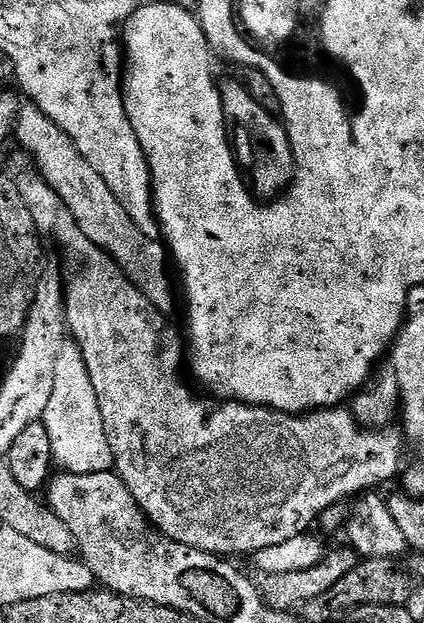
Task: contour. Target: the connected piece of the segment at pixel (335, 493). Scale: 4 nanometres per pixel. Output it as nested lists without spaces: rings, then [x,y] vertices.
[[[33,174],[34,176],[18,176],[17,184],[20,190],[20,195],[24,198],[24,203],[28,206],[29,213],[32,214],[32,219],[36,226],[38,227],[39,232],[43,237],[48,238],[51,236],[52,239],[55,240],[56,243],[62,247],[62,252],[67,256],[68,259],[71,260],[72,263],[75,264],[78,269],[74,272],[74,277],[67,279],[65,281],[65,313],[66,313],[66,327],[68,329],[69,335],[78,344],[80,350],[83,352],[84,362],[87,364],[88,374],[92,380],[92,386],[95,387],[96,390],[96,398],[99,399],[100,406],[100,414],[103,415],[104,422],[104,430],[107,431],[108,443],[112,448],[112,454],[114,455],[114,469],[113,471],[117,472],[118,477],[124,482],[124,486],[128,486],[128,490],[132,494],[132,498],[136,498],[136,502],[142,508],[142,513],[146,515],[147,521],[157,531],[161,532],[163,536],[166,537],[167,540],[175,540],[176,542],[180,542],[184,546],[192,546],[196,550],[204,550],[205,552],[213,552],[215,556],[220,556],[223,558],[238,558],[234,556],[242,556],[247,552],[247,554],[253,554],[259,552],[260,550],[268,550],[268,546],[280,546],[280,542],[288,542],[288,538],[296,538],[297,536],[303,535],[307,530],[313,529],[310,528],[315,527],[316,521],[321,517],[322,512],[324,510],[328,510],[336,503],[345,501],[345,496],[354,496],[357,497],[359,494],[365,493],[367,490],[377,489],[379,486],[377,484],[382,484],[385,480],[390,480],[394,475],[401,473],[404,468],[404,463],[402,464],[402,451],[405,448],[408,448],[407,441],[404,439],[403,433],[399,431],[397,427],[391,426],[389,428],[384,428],[381,430],[371,430],[369,428],[361,428],[356,422],[356,418],[354,417],[353,411],[349,407],[339,406],[336,408],[321,408],[319,412],[308,412],[305,414],[295,414],[293,412],[277,412],[276,410],[272,410],[271,408],[258,408],[254,404],[240,404],[237,402],[222,402],[217,406],[219,408],[214,408],[210,412],[210,408],[205,404],[204,401],[201,400],[200,397],[197,396],[196,393],[193,392],[192,389],[189,388],[188,385],[182,381],[182,360],[184,364],[184,340],[177,336],[174,332],[162,332],[166,328],[165,319],[160,318],[159,313],[155,312],[154,307],[148,302],[148,298],[144,298],[144,294],[140,294],[140,290],[136,290],[136,286],[132,286],[132,282],[127,278],[125,274],[120,270],[120,266],[116,263],[111,256],[104,250],[100,250],[95,246],[93,242],[88,238],[88,234],[84,234],[84,230],[80,230],[80,226],[76,222],[76,218],[72,218],[72,210],[68,210],[68,206],[64,206],[64,202],[60,198],[60,194],[56,194],[56,190],[52,190],[52,186],[48,186],[48,182],[43,180],[41,175]]]

